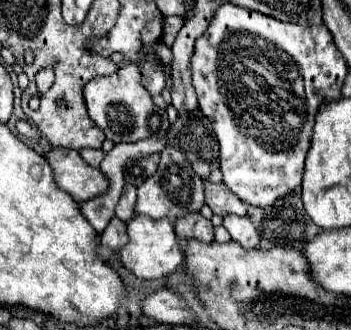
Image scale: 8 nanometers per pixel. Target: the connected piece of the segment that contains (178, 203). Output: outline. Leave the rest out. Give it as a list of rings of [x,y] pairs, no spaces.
[[[169,146],[161,152],[161,162],[157,166],[157,174],[149,176],[139,188],[137,188],[137,214],[145,214],[151,218],[185,218],[191,212],[199,212],[205,204],[205,188],[203,178],[199,178],[191,164],[187,162],[185,154],[177,148]]]

